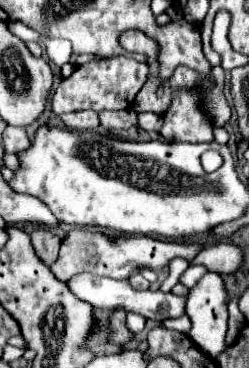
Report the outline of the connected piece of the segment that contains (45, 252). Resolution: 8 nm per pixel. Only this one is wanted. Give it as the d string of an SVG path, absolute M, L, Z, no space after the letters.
M45 226L35 228L35 230L31 230L31 242L33 242L37 256L47 266L51 266L51 262L57 258L59 246L61 246L61 238L59 238L57 230L45 230Z

